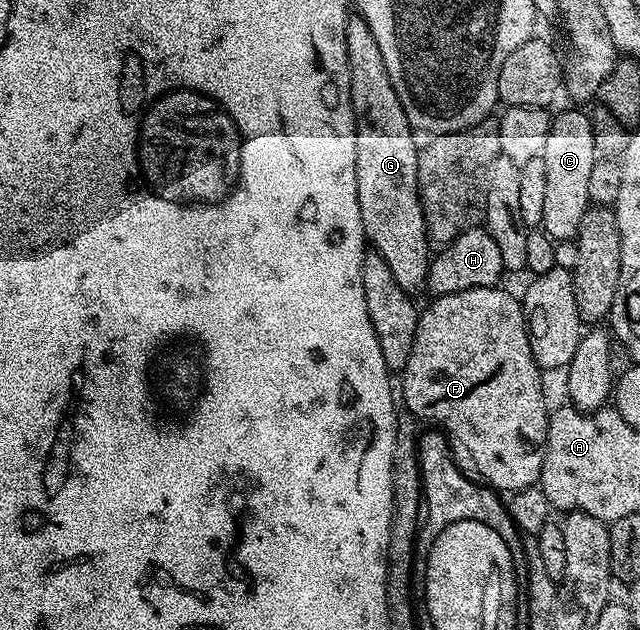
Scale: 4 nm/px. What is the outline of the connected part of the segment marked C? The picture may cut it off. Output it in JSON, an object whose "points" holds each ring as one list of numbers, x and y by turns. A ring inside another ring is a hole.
{"points":[[562,112,555,115,548,130,548,143,541,155,544,162,545,193,544,218,541,231,547,232,555,242,577,241,580,221,591,207,588,198,588,177,596,159,594,151,594,125,591,117,582,112]]}

